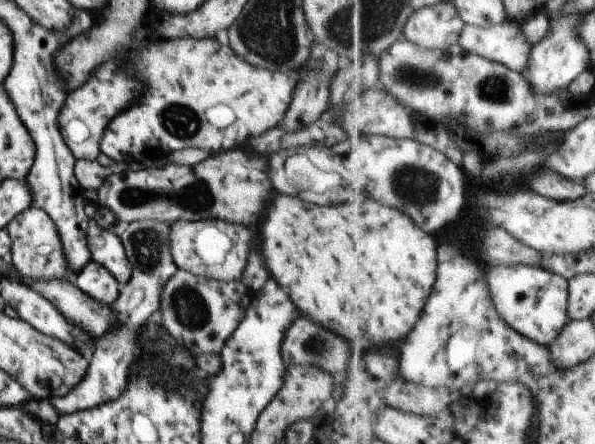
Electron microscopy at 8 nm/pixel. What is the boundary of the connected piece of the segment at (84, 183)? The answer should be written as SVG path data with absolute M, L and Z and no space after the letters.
M163 156L154 157L154 159L144 160L141 164L139 162L125 162L114 163L109 167L101 166L98 161L90 160L76 160L74 164L74 175L77 182L84 188L84 190L98 192L101 184L113 173L125 172L125 170L139 170L142 168L157 167L164 162L161 161Z

